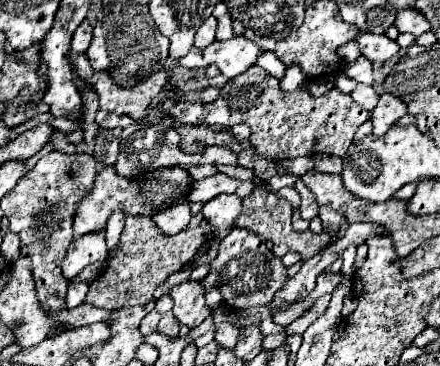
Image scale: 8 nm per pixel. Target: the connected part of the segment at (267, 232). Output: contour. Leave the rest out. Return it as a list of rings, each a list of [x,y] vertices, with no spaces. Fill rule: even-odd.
[[[257,186],[249,196],[255,196],[253,198],[243,198],[243,208],[241,208],[241,214],[237,216],[237,222],[235,226],[237,228],[249,228],[253,232],[259,232],[265,240],[271,240],[273,243],[272,252],[275,256],[285,256],[289,250],[295,250],[299,254],[303,254],[303,260],[309,260],[313,254],[317,254],[317,250],[323,250],[331,236],[327,230],[323,230],[323,234],[313,234],[311,230],[305,230],[305,232],[295,232],[291,228],[291,204],[277,196],[275,192],[269,192],[269,190],[263,190],[261,186]]]

